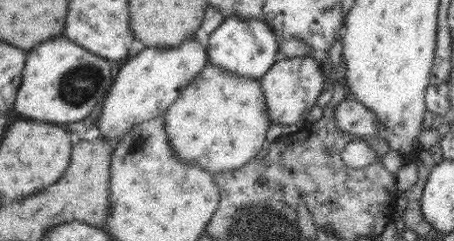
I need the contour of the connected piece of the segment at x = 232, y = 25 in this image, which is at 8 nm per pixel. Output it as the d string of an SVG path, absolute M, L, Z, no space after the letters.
M250 17L225 18L206 41L206 52L208 53L208 63L212 63L214 67L226 69L226 71L249 79L258 79L265 75L280 58L278 40L273 34L273 28L262 19L254 20Z

